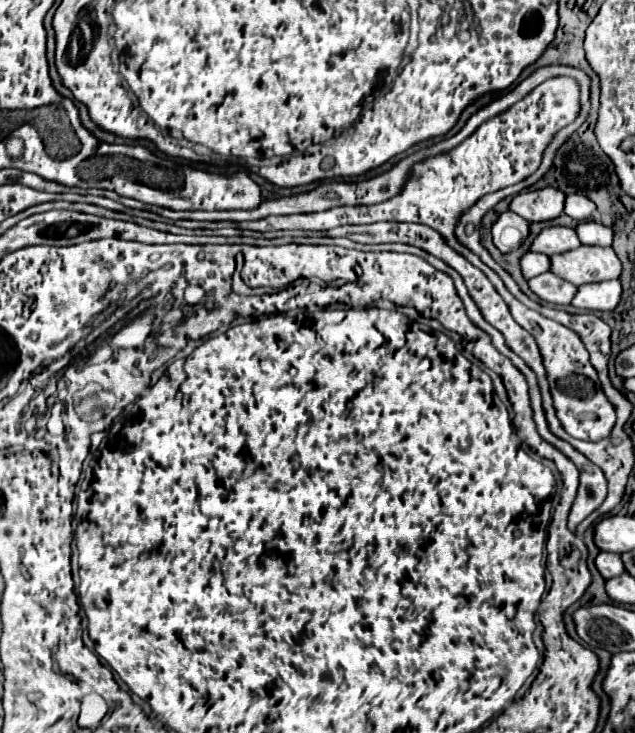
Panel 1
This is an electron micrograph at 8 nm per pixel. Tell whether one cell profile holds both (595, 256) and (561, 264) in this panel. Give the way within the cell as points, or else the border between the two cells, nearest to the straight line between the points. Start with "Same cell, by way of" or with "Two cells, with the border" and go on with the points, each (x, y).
Same cell, by way of (578, 262)

